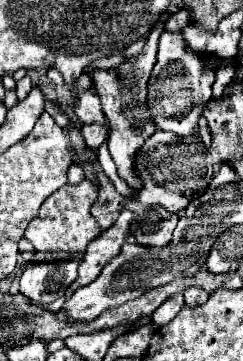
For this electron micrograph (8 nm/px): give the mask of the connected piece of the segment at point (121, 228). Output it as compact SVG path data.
M124 209L120 213L118 221L110 229L106 229L100 237L88 244L88 249L80 261L80 267L78 267L78 279L68 287L66 297L72 297L72 293L78 287L92 283L100 275L100 269L120 253L120 247L124 245L126 237L130 235L128 227L130 227L132 215L134 215L132 211Z

